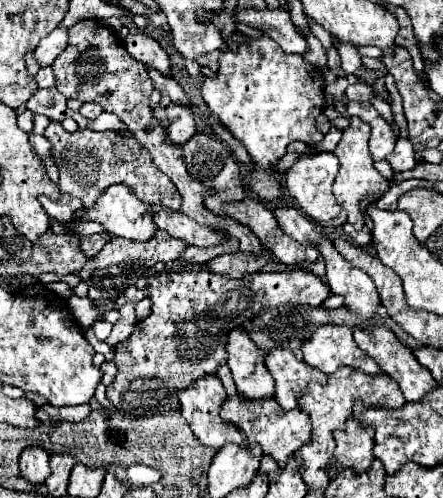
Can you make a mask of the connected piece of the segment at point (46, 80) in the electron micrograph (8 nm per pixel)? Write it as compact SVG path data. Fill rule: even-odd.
M50 68L40 70L40 72L34 76L34 80L36 80L38 88L52 88L52 86L56 84L56 78L54 78L54 74L52 74Z

